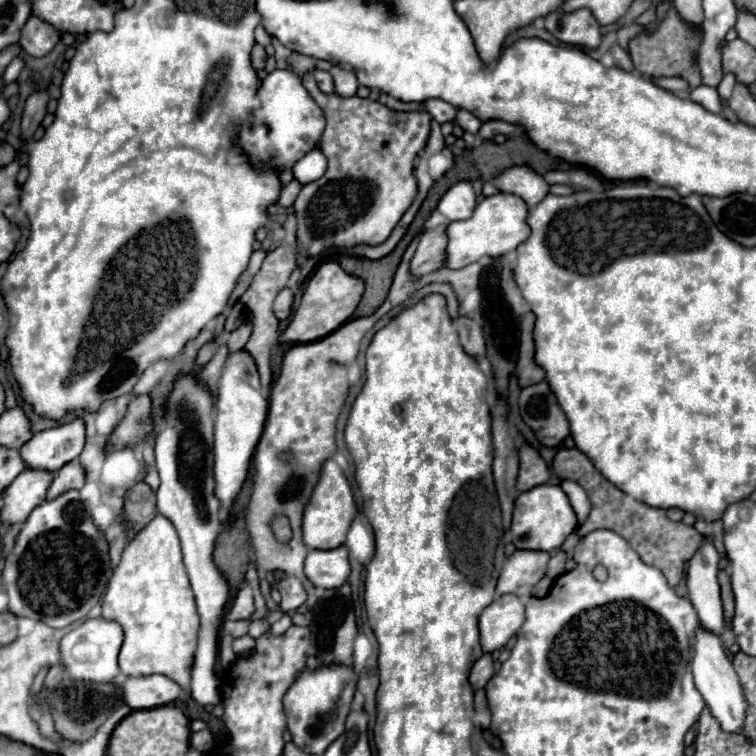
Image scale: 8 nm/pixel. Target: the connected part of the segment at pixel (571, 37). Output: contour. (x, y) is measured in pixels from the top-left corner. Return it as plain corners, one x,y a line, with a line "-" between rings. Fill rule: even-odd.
580,8
574,12
554,10
546,16
546,30
554,34
560,42
586,46
586,48
598,48
600,44
600,24
592,16
588,8

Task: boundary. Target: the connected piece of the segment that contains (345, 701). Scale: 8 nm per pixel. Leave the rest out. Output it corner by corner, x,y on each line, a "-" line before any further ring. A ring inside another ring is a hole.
328,664
318,666
316,670
300,672
284,696
284,712
292,742
304,752
324,754
326,748
344,732
344,722
352,706
356,684
358,674
346,664

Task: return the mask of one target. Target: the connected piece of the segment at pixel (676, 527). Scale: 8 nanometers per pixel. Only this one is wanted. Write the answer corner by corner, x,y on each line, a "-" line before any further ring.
562,448
558,450
554,458
554,472
560,476
560,480
574,480
578,482
592,502
592,510
588,520
578,528
578,536
586,536
598,528
612,530
620,534
636,552
638,556
650,564
656,566
666,578
670,586
676,586
682,578
684,564
700,550
704,544
704,536
696,532
694,526
686,526
682,522
674,522
666,516
666,510
662,508
650,508
638,500
632,500
630,496
622,494
618,488
608,484
608,480
602,476
602,472
590,462
586,454
582,454
576,448

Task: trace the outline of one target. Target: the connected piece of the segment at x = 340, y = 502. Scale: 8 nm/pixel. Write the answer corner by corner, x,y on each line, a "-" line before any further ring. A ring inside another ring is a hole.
334,458
326,460
324,468
322,468
322,476
318,486
312,492
312,498
304,510
304,542
308,548
318,548
318,550
332,550
338,548
346,542
350,524
354,522
354,516
358,514
356,504
354,504
354,496
350,490
350,484
342,472
342,468
336,464

